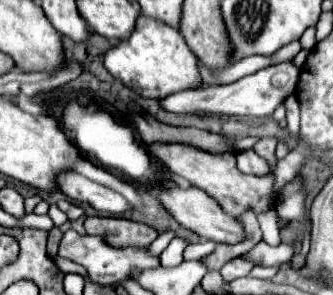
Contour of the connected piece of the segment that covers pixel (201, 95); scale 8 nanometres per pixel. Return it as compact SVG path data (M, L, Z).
M281 62L269 68L263 68L251 76L245 76L233 84L225 86L207 86L199 90L183 90L175 92L161 100L161 108L175 114L199 114L199 112L215 112L215 114L237 114L237 116L271 116L279 104L291 94L295 94L295 84L299 82L299 68L291 62Z

